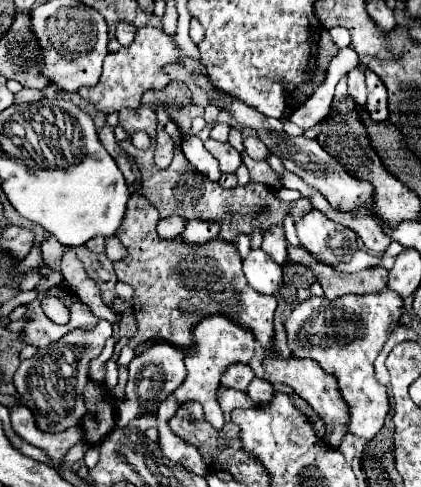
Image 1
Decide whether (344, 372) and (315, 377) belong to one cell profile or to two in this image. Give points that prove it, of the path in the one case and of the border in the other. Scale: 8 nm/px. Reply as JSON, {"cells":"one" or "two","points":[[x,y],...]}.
{"cells":"two","points":[[291,357],[316,361],[316,364],[319,364],[323,371],[335,376],[339,391],[348,405],[348,432]]}

